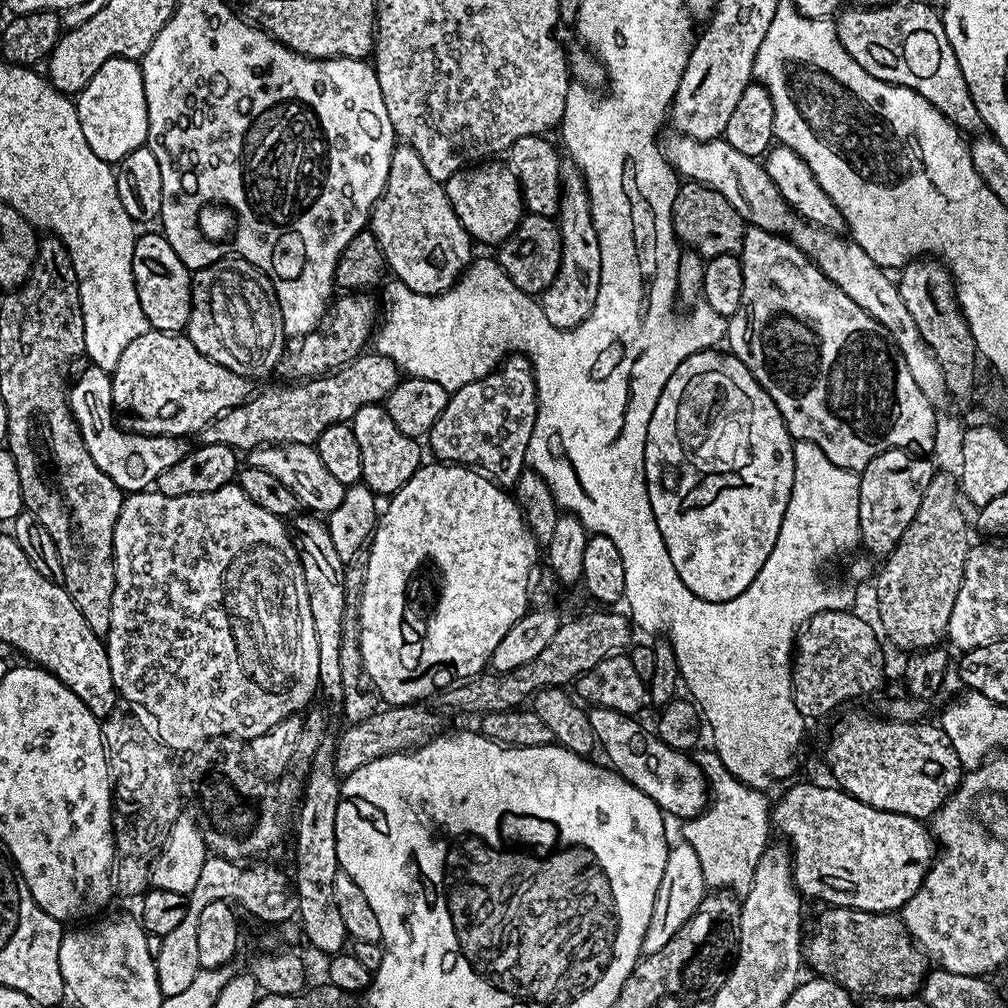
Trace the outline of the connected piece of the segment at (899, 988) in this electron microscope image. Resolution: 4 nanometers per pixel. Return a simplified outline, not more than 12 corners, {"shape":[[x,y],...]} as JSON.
{"shape":[[823,909],[803,941],[817,977],[914,996],[930,971],[899,915]]}

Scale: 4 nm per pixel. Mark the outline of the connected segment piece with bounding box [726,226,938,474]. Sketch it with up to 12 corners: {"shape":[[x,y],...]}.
{"shape":[[745,227],[731,355],[857,474],[936,444],[896,345],[791,240]]}

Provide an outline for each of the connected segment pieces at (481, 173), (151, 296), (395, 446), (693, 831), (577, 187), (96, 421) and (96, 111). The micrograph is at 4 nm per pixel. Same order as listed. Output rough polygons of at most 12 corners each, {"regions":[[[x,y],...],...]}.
{"regions":[[[479,162],[443,183],[473,241],[499,246],[526,215],[503,163]],[[159,231],[137,235],[134,282],[149,329],[183,333],[193,273]],[[383,403],[350,421],[362,483],[390,498],[422,467],[421,441]],[[708,746],[710,801],[683,823],[707,887],[743,896],[770,842],[765,791]],[[580,169],[562,172],[560,265],[538,299],[555,328],[594,310],[602,250]],[[88,366],[68,388],[94,466],[125,494],[182,462],[184,438],[100,428],[112,377]],[[137,61],[102,62],[75,97],[98,158],[119,162],[148,138]]]}

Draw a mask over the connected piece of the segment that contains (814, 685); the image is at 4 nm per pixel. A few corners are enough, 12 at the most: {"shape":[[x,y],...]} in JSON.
{"shape":[[855,611],[796,637],[794,706],[824,716],[884,688],[881,637]]}

